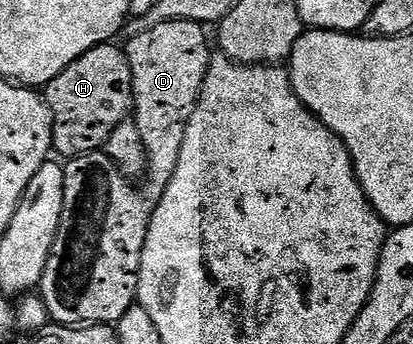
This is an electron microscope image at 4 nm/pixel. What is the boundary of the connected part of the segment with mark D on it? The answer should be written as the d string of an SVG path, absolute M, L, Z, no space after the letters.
M166 21L160 25L153 25L147 28L143 33L130 38L125 45L125 52L128 61L131 62L131 74L133 75L134 87L134 109L133 120L138 123L138 129L141 131L142 142L145 143L147 157L147 171L144 173L142 187L134 189L132 178L123 174L122 169L118 165L114 165L107 158L106 152L86 153L83 157L72 157L66 162L63 174L65 175L65 207L61 215L61 227L57 231L57 239L53 243L53 251L49 255L49 263L45 263L45 271L43 278L39 284L37 293L43 299L43 306L47 308L47 316L56 325L70 325L72 327L82 327L85 325L111 325L117 323L121 319L121 315L125 315L125 311L129 311L131 306L136 304L139 296L139 268L141 267L141 255L145 247L145 239L147 238L147 228L151 222L151 215L154 213L160 198L167 190L169 182L172 181L173 171L177 169L177 163L180 161L181 143L184 142L184 133L187 130L188 119L195 110L195 105L199 99L200 91L203 89L204 77L207 74L210 60L213 56L213 50L207 46L206 29L197 21Z

